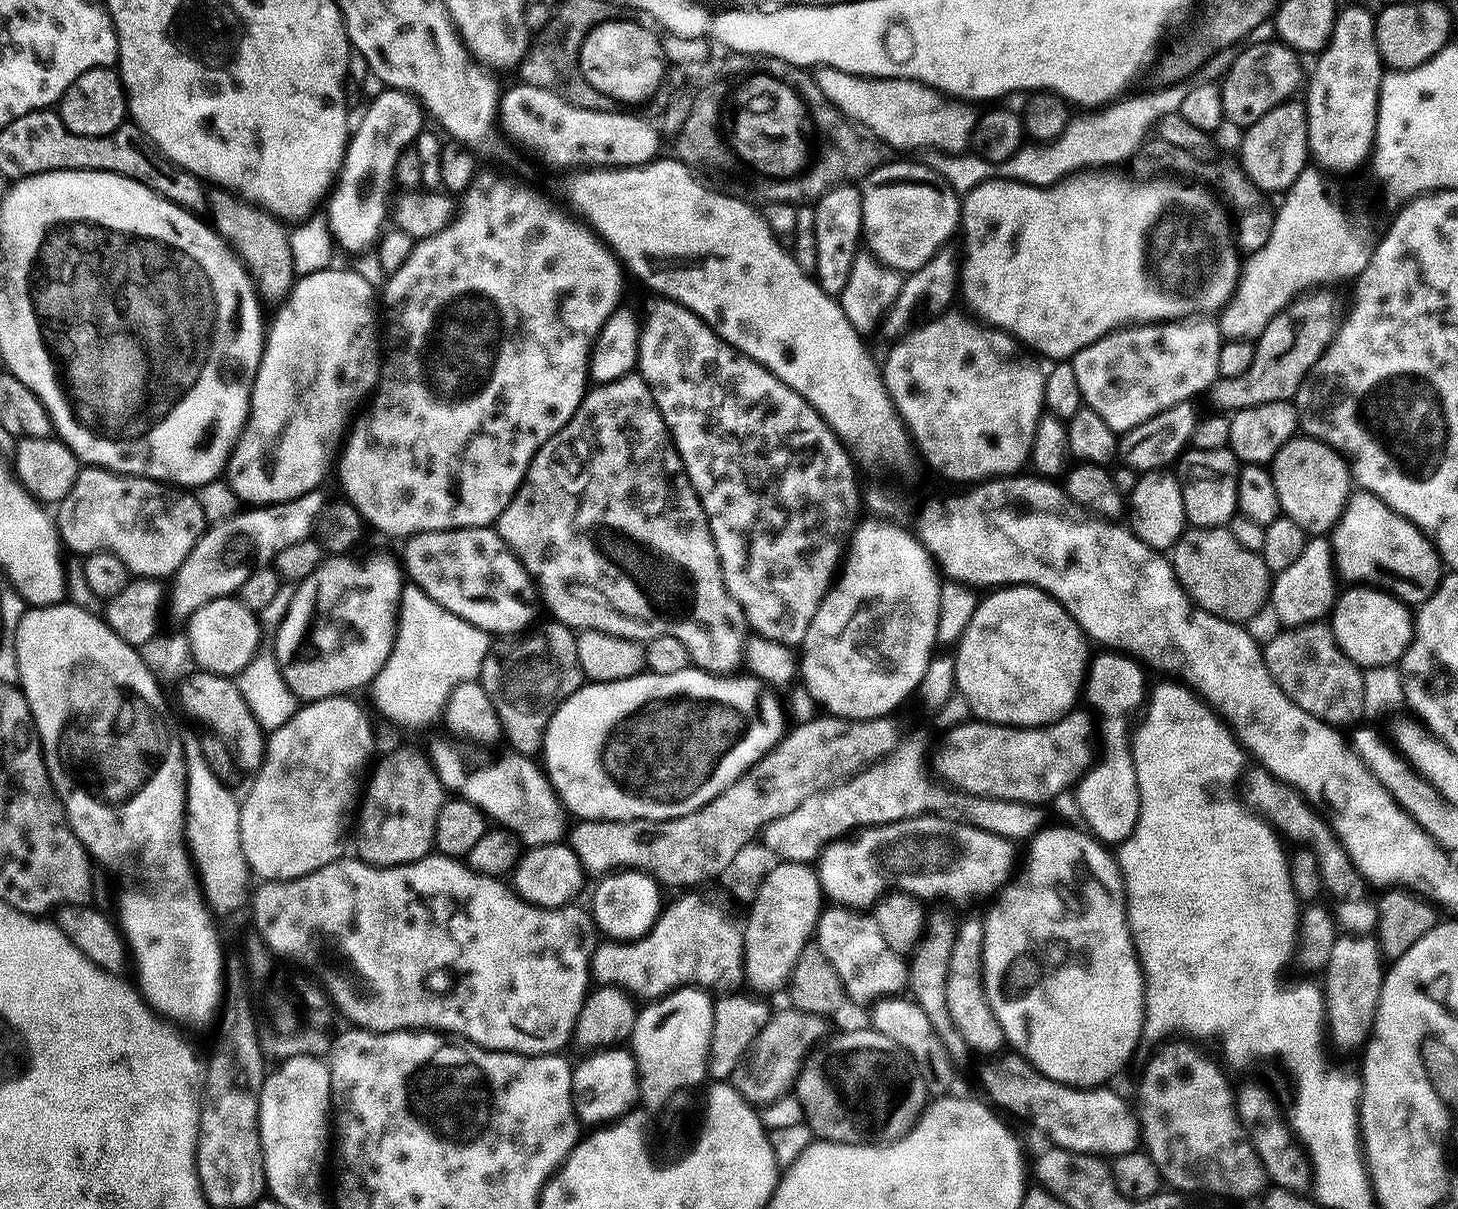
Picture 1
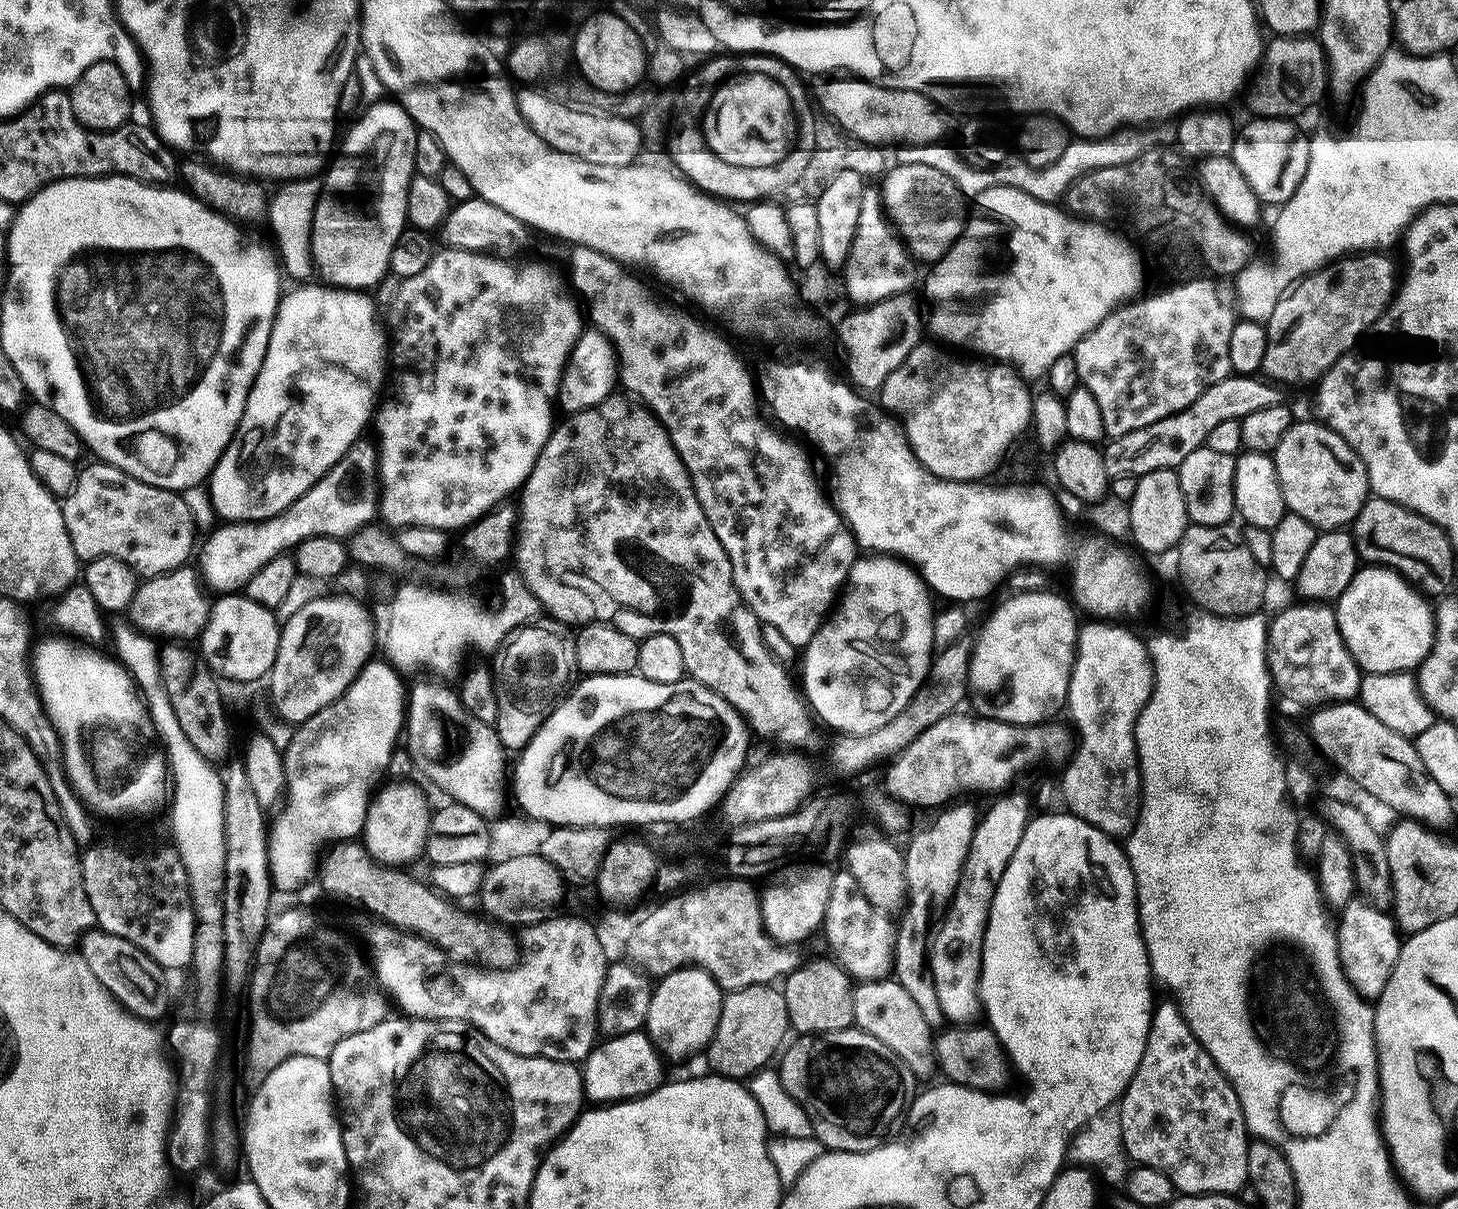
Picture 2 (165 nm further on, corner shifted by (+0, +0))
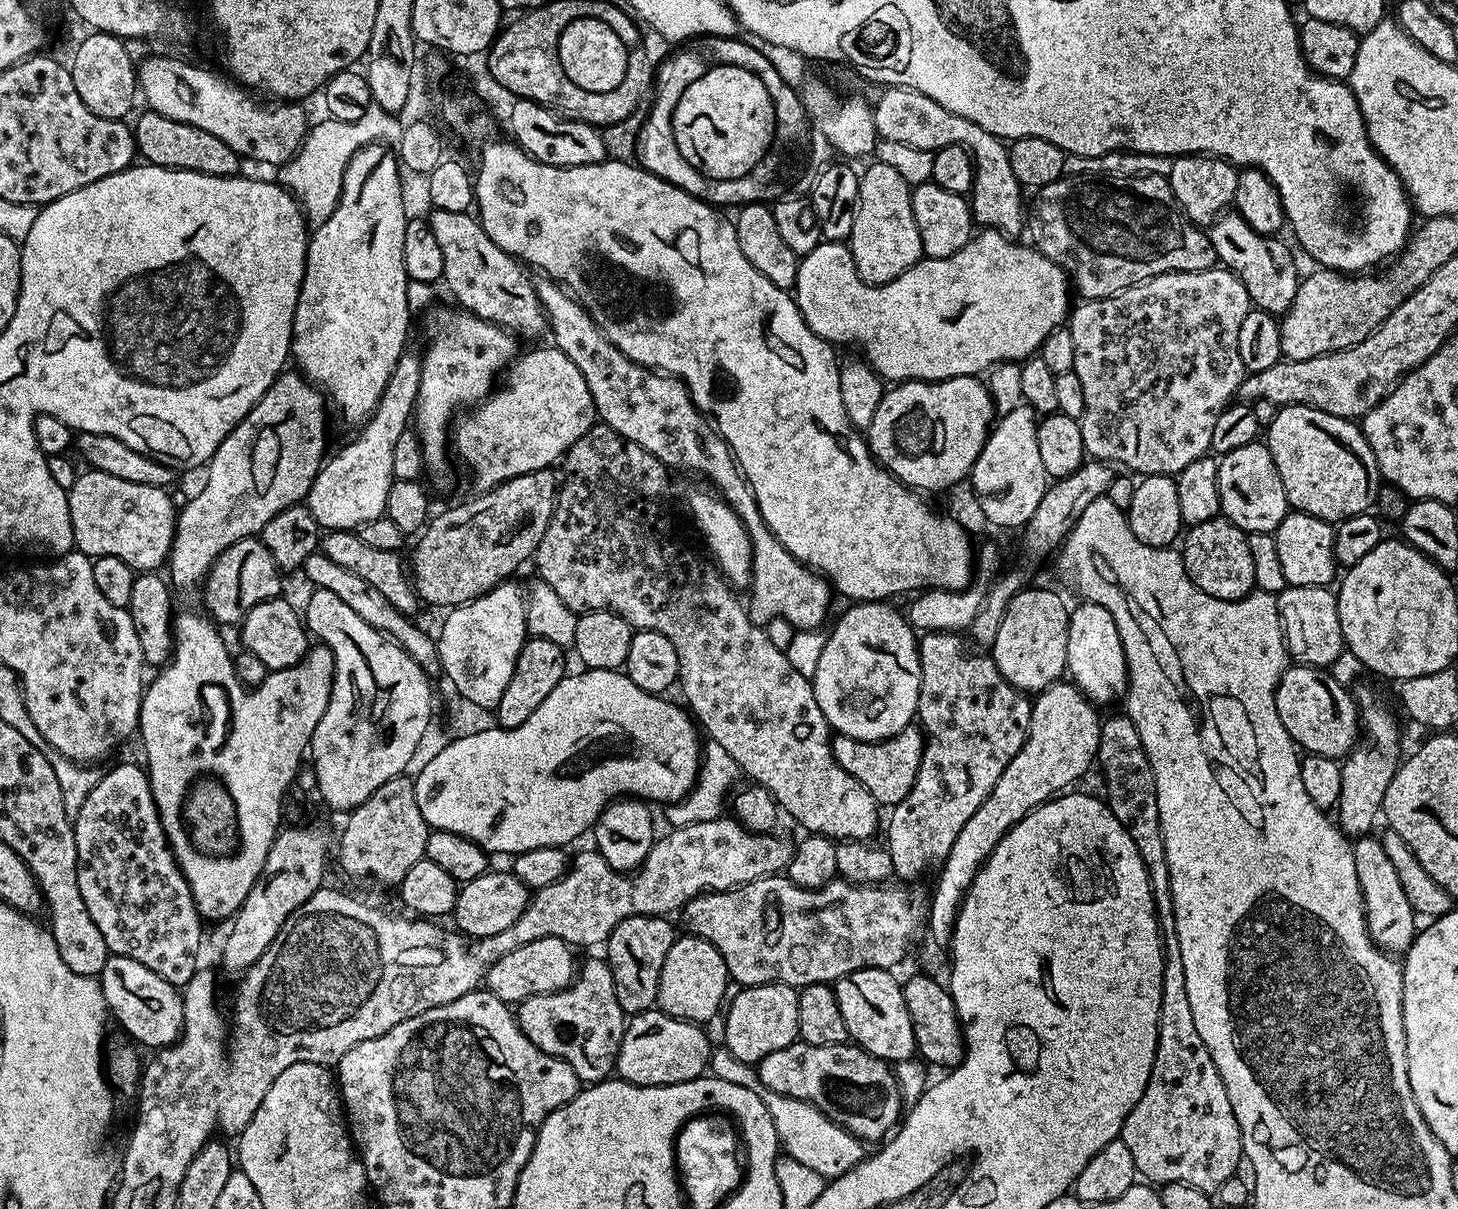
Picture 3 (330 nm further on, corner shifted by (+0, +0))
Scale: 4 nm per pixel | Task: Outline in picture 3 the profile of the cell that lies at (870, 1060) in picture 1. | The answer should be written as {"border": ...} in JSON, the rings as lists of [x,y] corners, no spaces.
{"border":[[[797,1042],[782,1050],[774,1050],[774,1054],[766,1054],[766,1058],[760,1060],[758,1080],[761,1085],[765,1084],[763,1087],[769,1092],[777,1092],[814,1105],[823,1116],[830,1118],[839,1128],[845,1128],[861,1142],[880,1139],[883,1141],[897,1127],[902,1116],[900,1083],[896,1080],[893,1065],[887,1060],[870,1055],[855,1042],[834,1046],[814,1046]]]}

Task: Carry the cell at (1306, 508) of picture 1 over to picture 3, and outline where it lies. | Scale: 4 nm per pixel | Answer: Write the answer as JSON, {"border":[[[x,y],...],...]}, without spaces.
{"border":[[[1286,404],[1277,407],[1274,422],[1266,425],[1266,436],[1267,432],[1266,443],[1278,466],[1289,509],[1341,522],[1372,508],[1382,477],[1359,423],[1310,406]]]}

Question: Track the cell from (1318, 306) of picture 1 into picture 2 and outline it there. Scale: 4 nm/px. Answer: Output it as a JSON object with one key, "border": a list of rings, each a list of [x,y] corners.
{"border":[[[1380,250],[1349,254],[1305,276],[1274,310],[1263,375],[1281,385],[1296,384],[1299,380],[1319,381],[1338,358],[1357,347],[1360,335],[1367,328],[1369,331],[1388,309],[1397,287],[1396,264]]]}

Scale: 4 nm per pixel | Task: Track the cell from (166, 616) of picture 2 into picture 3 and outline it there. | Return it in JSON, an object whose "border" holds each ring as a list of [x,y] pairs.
{"border":[[[247,536],[234,542],[215,560],[202,581],[204,588],[203,611],[217,625],[239,625],[245,614],[258,606],[263,600],[274,600],[280,592],[281,568],[270,558],[270,552],[256,536]]]}

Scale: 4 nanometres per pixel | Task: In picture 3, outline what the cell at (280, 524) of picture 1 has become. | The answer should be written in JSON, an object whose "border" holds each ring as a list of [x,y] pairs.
{"border":[[[412,348],[404,350],[376,408],[363,422],[356,440],[350,441],[337,456],[329,455],[323,461],[306,497],[307,506],[321,529],[356,530],[360,525],[387,513],[388,495],[394,481],[392,471],[396,468],[396,443],[407,424],[409,427],[415,411],[418,386],[421,385],[420,357]]]}

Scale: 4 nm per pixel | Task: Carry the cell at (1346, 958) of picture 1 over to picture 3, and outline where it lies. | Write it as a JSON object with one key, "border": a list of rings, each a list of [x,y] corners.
{"border":[[[1366,835],[1359,837],[1352,844],[1352,853],[1354,854],[1354,871],[1358,874],[1358,886],[1362,890],[1364,899],[1364,917],[1372,943],[1382,952],[1407,953],[1408,947],[1416,938],[1418,917],[1402,891],[1402,882],[1398,882],[1398,874],[1394,871],[1394,865],[1387,857],[1386,850],[1382,850],[1379,839]]]}

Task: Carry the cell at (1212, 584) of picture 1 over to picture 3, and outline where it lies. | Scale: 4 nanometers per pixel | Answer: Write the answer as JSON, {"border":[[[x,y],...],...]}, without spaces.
{"border":[[[1217,518],[1191,525],[1187,532],[1183,537],[1182,555],[1184,568],[1194,586],[1219,600],[1240,600],[1256,588],[1254,558],[1250,558],[1248,537],[1243,530],[1229,520]]]}

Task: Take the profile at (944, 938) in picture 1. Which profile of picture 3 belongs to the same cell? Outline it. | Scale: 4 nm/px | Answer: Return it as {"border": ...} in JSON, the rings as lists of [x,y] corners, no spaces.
{"border":[[[926,632],[918,640],[920,693],[916,716],[924,733],[924,753],[914,786],[910,786],[910,794],[906,794],[902,802],[891,805],[886,841],[893,873],[904,882],[916,882],[914,880],[926,875],[931,868],[932,871],[939,869],[950,854],[950,846],[954,846],[954,838],[958,838],[962,826],[970,822],[970,814],[986,802],[990,790],[994,790],[994,782],[1002,778],[1002,770],[1010,766],[1014,754],[1022,750],[1028,737],[1032,713],[1029,693],[1013,686],[1000,673],[991,655],[979,656],[971,652],[969,641],[964,638],[954,632]]]}

